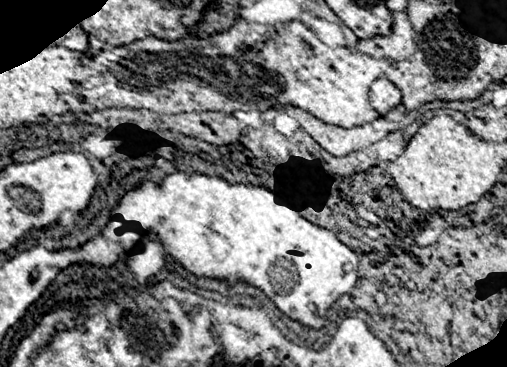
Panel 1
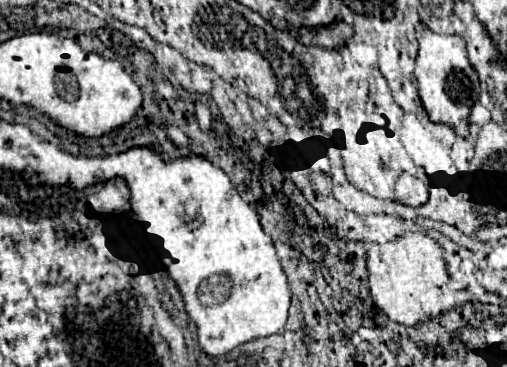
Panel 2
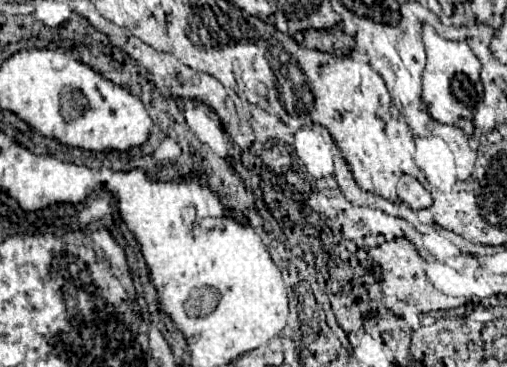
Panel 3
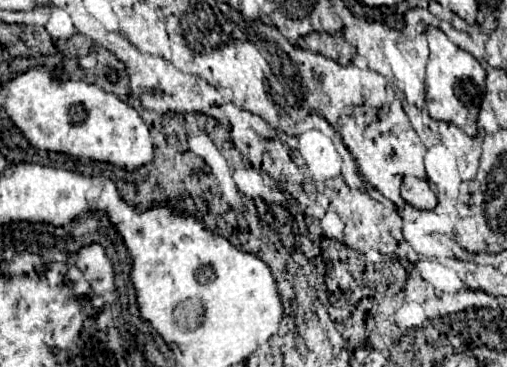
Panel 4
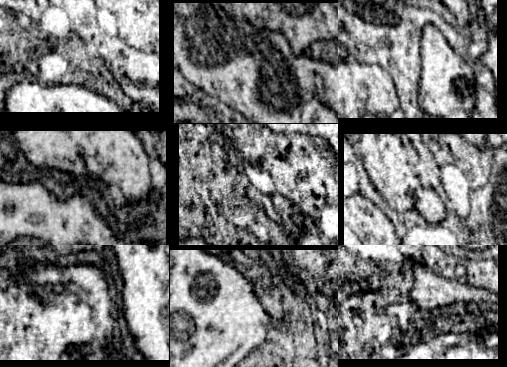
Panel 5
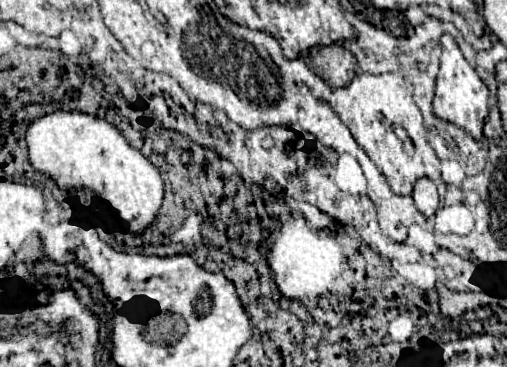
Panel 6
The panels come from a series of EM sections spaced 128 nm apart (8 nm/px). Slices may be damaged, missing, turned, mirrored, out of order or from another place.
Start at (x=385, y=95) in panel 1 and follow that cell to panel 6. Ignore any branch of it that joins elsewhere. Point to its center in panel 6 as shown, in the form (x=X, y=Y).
(x=425, y=196)

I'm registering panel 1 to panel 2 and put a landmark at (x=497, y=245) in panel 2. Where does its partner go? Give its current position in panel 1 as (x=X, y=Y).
(x=488, y=94)

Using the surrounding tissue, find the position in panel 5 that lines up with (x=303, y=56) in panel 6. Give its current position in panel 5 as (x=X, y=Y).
(x=307, y=58)

